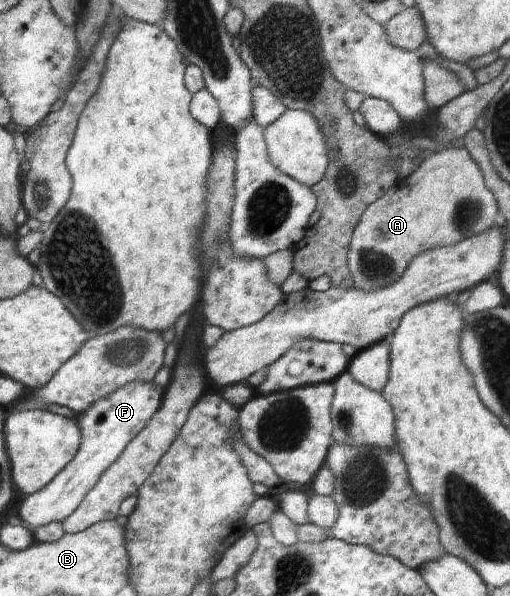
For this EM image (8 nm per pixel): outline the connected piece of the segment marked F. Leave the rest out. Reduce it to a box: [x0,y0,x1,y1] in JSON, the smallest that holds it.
[18,382,165,531]

